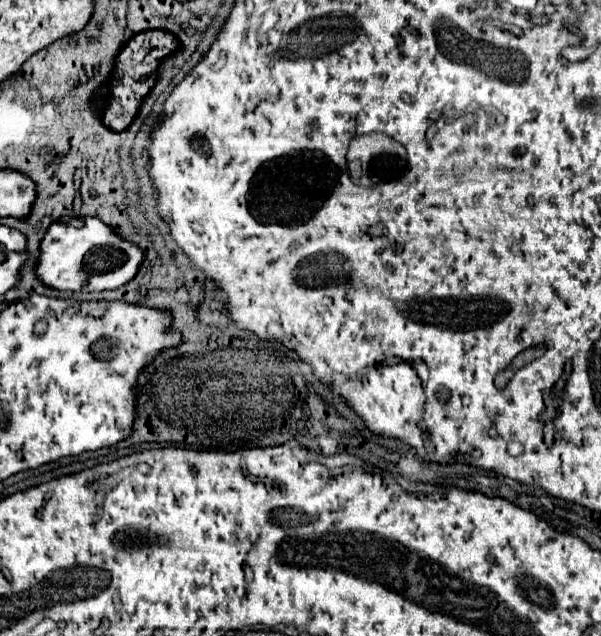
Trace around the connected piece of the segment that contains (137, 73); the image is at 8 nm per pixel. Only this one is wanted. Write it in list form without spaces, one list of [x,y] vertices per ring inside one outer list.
[[[147,30],[147,32],[141,32],[141,34],[135,34],[127,46],[119,52],[117,60],[115,60],[115,70],[113,70],[113,78],[111,78],[111,84],[109,84],[109,100],[105,102],[105,108],[103,108],[103,124],[115,132],[123,132],[129,128],[129,124],[133,122],[133,118],[137,116],[139,112],[139,94],[141,94],[141,104],[145,100],[145,96],[151,92],[151,88],[157,84],[159,80],[159,66],[161,62],[179,50],[179,40],[175,36],[171,36],[169,32],[165,30]]]

